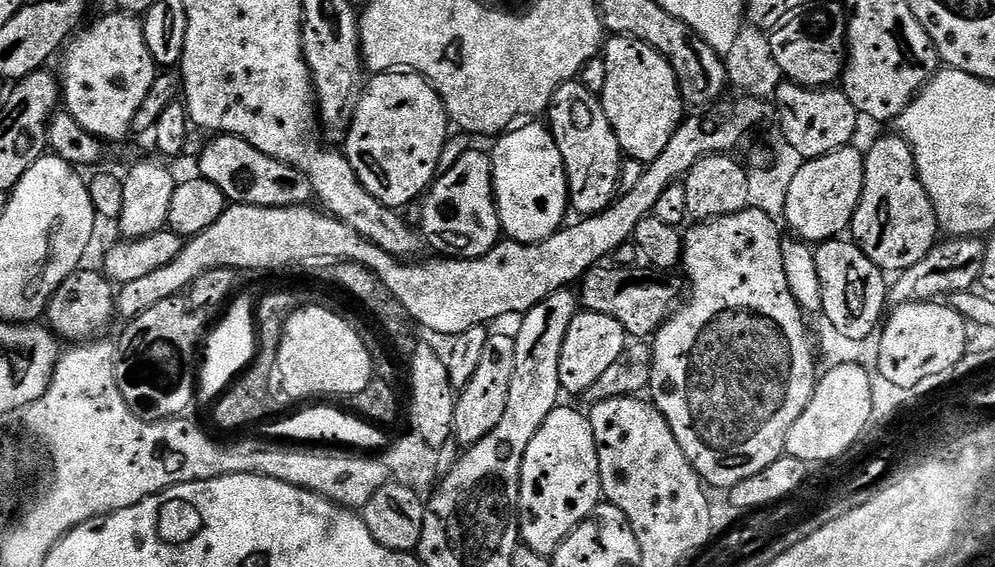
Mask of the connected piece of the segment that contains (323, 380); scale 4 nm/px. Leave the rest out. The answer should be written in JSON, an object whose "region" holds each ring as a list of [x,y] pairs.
{"region":[[[323,303],[305,305],[290,313],[280,331],[280,345],[276,351],[275,375],[278,388],[292,400],[308,402],[311,396],[344,396],[362,394],[374,379],[371,354],[365,337],[360,337],[342,317],[331,312]]]}

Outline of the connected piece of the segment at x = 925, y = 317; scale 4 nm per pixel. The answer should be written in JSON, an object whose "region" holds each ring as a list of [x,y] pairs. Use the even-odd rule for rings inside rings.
{"region":[[[947,303],[897,304],[887,313],[878,332],[881,338],[878,374],[887,382],[910,389],[922,378],[948,371],[969,351],[968,330],[969,325],[963,317]]]}

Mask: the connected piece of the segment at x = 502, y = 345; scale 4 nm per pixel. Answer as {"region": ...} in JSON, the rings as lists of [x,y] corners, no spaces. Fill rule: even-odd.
{"region":[[[489,335],[486,347],[482,350],[482,358],[478,362],[478,370],[474,370],[474,378],[465,388],[459,389],[452,423],[452,435],[461,446],[478,443],[498,422],[502,422],[502,414],[506,414],[506,402],[510,394],[510,378],[514,374],[514,350],[516,341],[510,338]]]}

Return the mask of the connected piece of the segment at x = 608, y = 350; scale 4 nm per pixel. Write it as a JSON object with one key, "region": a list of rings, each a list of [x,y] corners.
{"region":[[[587,310],[577,311],[574,322],[566,330],[566,338],[562,342],[562,356],[558,358],[558,378],[560,387],[565,393],[583,394],[590,386],[623,354],[630,344],[630,337],[624,331],[622,322],[610,318],[610,314],[598,314]]]}

